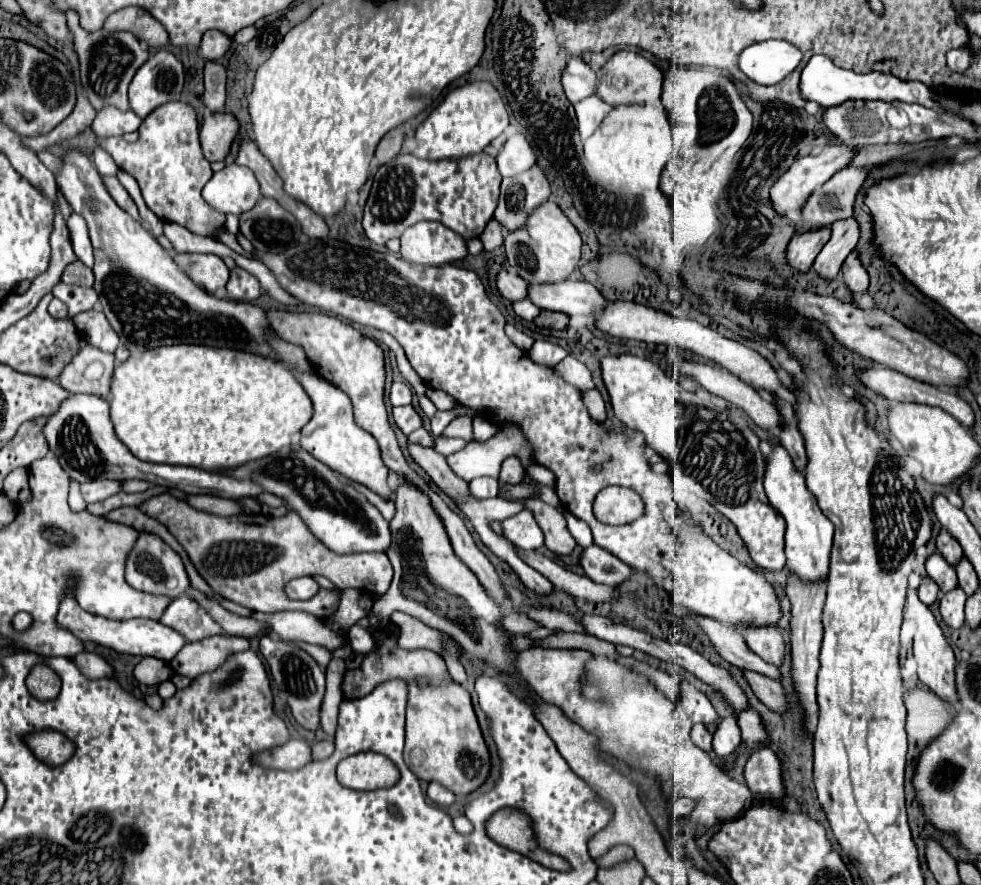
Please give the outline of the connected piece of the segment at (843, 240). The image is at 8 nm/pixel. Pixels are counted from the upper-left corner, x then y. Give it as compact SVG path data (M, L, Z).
M850 217L848 221L836 221L836 225L832 225L830 241L824 245L824 249L820 251L812 267L818 273L818 277L826 281L836 279L844 259L854 251L858 237L860 237L860 231L854 217Z

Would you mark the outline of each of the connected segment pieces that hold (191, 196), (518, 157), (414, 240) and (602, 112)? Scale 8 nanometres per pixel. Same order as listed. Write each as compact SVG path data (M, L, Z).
M170 101L164 103L160 107L156 107L140 125L140 137L134 143L126 143L124 139L118 137L108 137L104 139L100 145L112 155L112 159L116 161L116 165L120 169L124 169L126 173L130 173L132 177L136 177L142 197L146 201L146 205L162 219L162 221L172 221L178 223L186 229L190 229L196 235L212 235L222 223L224 217L220 217L220 213L216 213L200 195L202 187L208 183L208 179L212 177L212 169L210 163L204 161L202 153L200 153L200 141L198 141L198 119L196 119L196 111L192 105L182 103L182 101Z
M512 135L496 157L496 163L502 177L516 177L536 163L536 155L524 135Z
M420 221L412 227L408 227L400 239L402 247L398 257L410 265L424 265L424 267L442 267L448 263L454 263L458 259L464 259L468 255L466 243L462 237L456 237L452 231L448 231L438 221Z
M588 97L584 101L580 101L580 105L576 105L576 115L578 115L578 131L582 141L586 141L596 127L604 121L604 117L612 111L612 107L604 101L600 101L600 97Z

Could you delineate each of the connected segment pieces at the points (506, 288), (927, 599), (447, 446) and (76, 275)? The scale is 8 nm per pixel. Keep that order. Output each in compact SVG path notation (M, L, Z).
M500 271L498 277L496 277L496 287L500 291L500 295L512 303L516 301L522 301L528 297L528 283L522 281L522 277L518 275L512 275L508 271Z
M924 577L922 583L920 583L920 587L918 587L918 597L920 597L920 601L924 601L926 605L932 605L932 603L936 603L938 593L940 593L940 589L938 589L936 581L932 581L930 577Z
M436 437L436 447L434 449L440 455L448 457L448 455L452 455L452 453L456 453L456 451L460 451L464 447L466 447L466 441L464 439L444 439L444 437Z
M74 261L74 263L70 263L70 265L64 269L64 273L62 273L62 283L66 283L66 285L92 287L92 283L94 283L92 269L88 269L82 261Z

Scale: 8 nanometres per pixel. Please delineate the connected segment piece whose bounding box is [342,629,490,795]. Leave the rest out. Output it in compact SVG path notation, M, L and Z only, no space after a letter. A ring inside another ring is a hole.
M370 631L374 637L374 651L366 653L362 659L360 675L352 675L350 671L344 677L342 691L345 699L364 697L384 679L402 677L408 681L408 707L406 707L406 747L404 757L410 771L424 781L438 781L452 789L456 795L466 795L478 789L488 771L490 771L490 755L486 743L482 739L470 693L452 681L448 675L444 659L430 649L402 649L398 639L386 635L384 631ZM418 677L428 679L428 687L418 685ZM358 683L361 683L358 687Z

